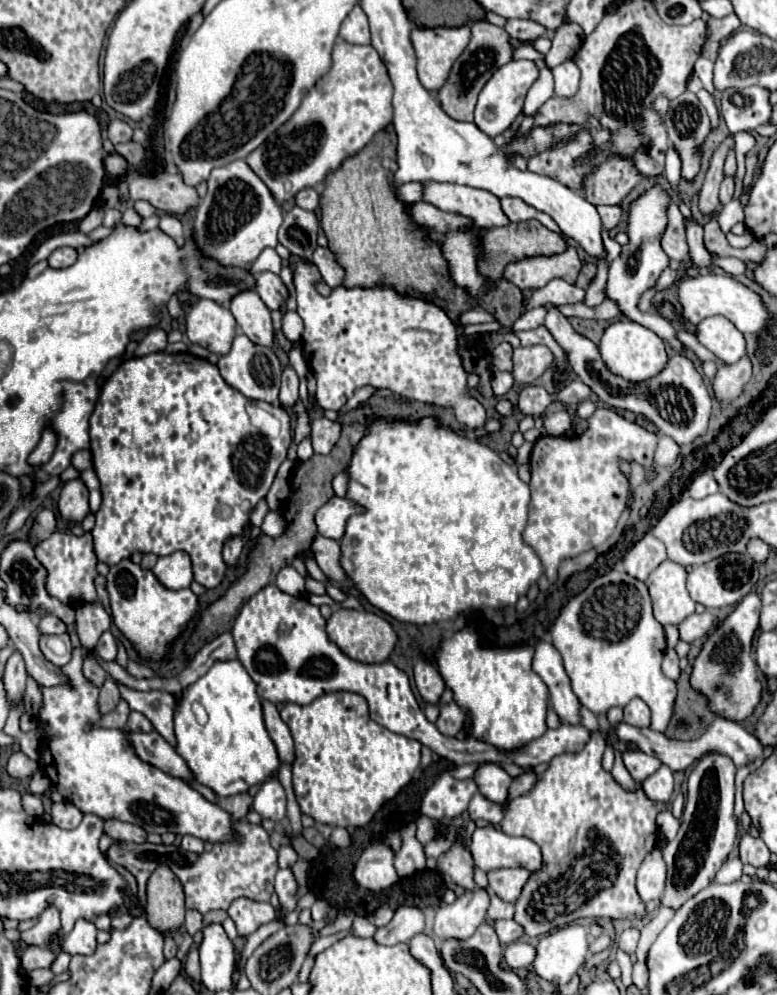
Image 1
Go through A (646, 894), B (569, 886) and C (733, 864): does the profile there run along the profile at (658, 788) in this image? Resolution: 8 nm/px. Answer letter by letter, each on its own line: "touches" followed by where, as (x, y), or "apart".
A: apart
B: touches (651, 798)
C: apart

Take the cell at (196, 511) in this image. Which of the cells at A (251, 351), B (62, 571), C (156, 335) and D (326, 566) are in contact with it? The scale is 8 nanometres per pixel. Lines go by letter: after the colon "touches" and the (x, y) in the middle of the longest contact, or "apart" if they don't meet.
A: touches (240, 391)
B: touches (93, 548)
C: touches (148, 354)
D: apart

